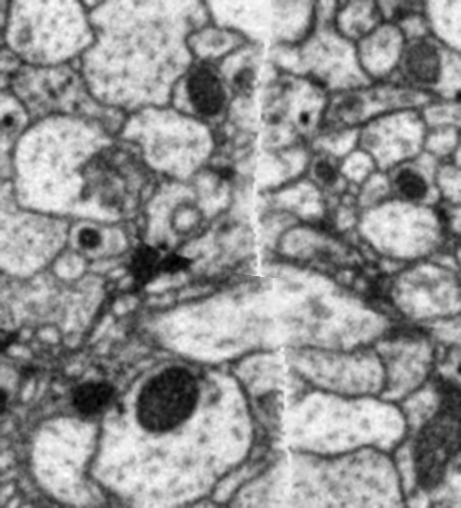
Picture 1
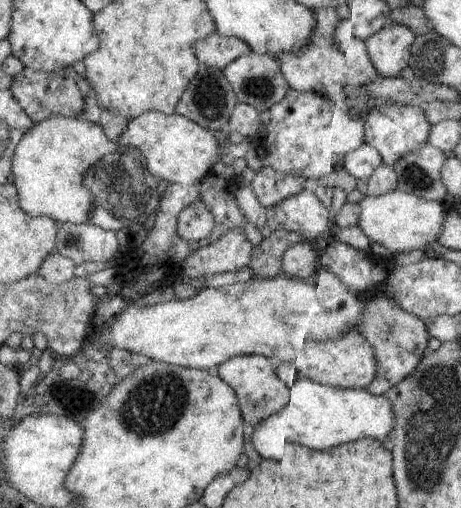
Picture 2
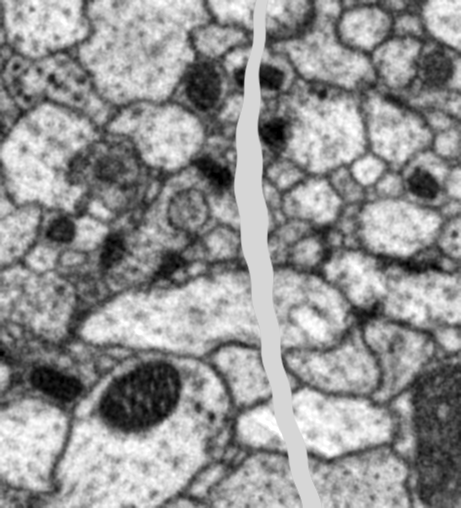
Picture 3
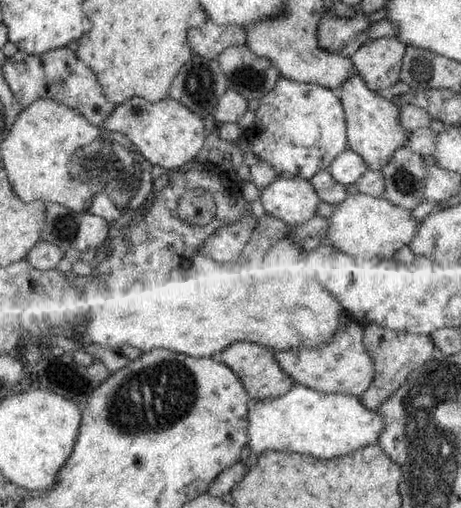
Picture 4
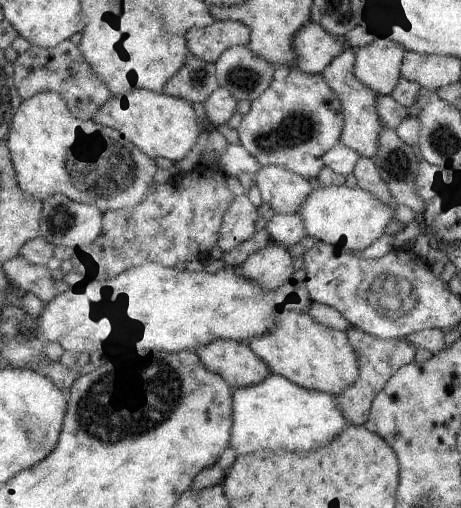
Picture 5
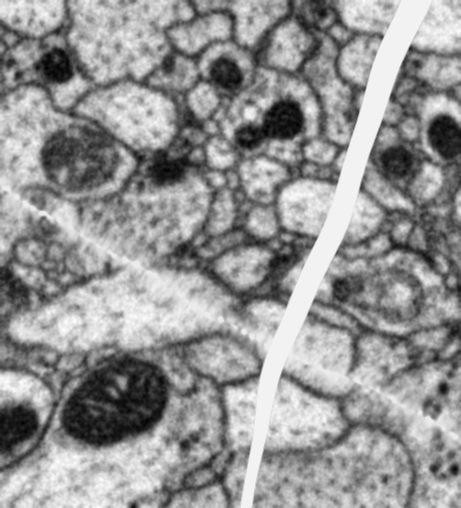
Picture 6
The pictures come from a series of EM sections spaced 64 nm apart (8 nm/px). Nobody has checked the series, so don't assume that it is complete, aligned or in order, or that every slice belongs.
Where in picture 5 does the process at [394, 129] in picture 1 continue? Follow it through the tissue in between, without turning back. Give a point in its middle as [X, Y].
[361, 130]

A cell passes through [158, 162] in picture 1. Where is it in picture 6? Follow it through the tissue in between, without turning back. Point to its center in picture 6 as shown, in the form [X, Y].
[138, 116]

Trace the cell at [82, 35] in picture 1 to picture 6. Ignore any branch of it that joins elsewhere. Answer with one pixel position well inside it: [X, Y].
[30, 0]

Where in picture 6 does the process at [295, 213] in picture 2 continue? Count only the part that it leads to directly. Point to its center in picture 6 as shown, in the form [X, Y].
[260, 179]

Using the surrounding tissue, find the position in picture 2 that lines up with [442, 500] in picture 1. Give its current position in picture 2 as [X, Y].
[436, 493]

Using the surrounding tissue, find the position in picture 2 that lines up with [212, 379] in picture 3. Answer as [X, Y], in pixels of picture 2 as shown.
[220, 388]

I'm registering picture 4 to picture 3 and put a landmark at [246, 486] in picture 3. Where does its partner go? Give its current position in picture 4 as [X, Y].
[263, 485]

